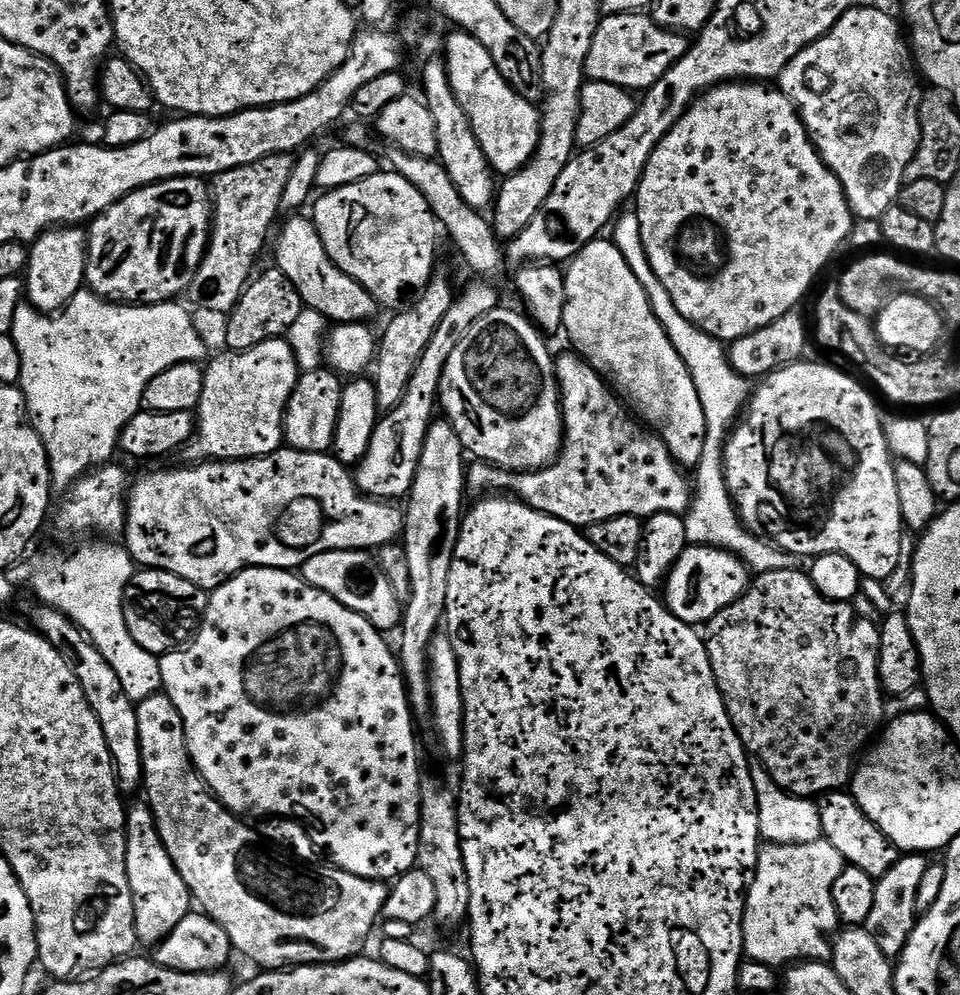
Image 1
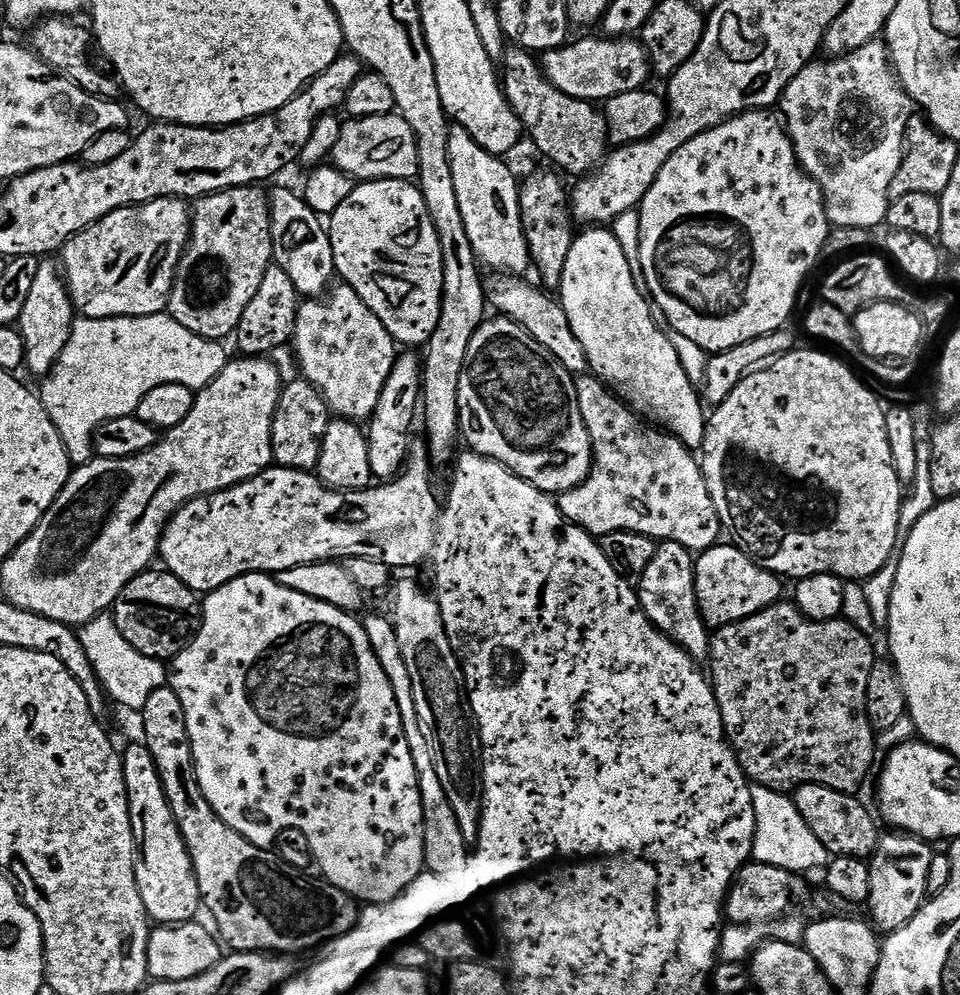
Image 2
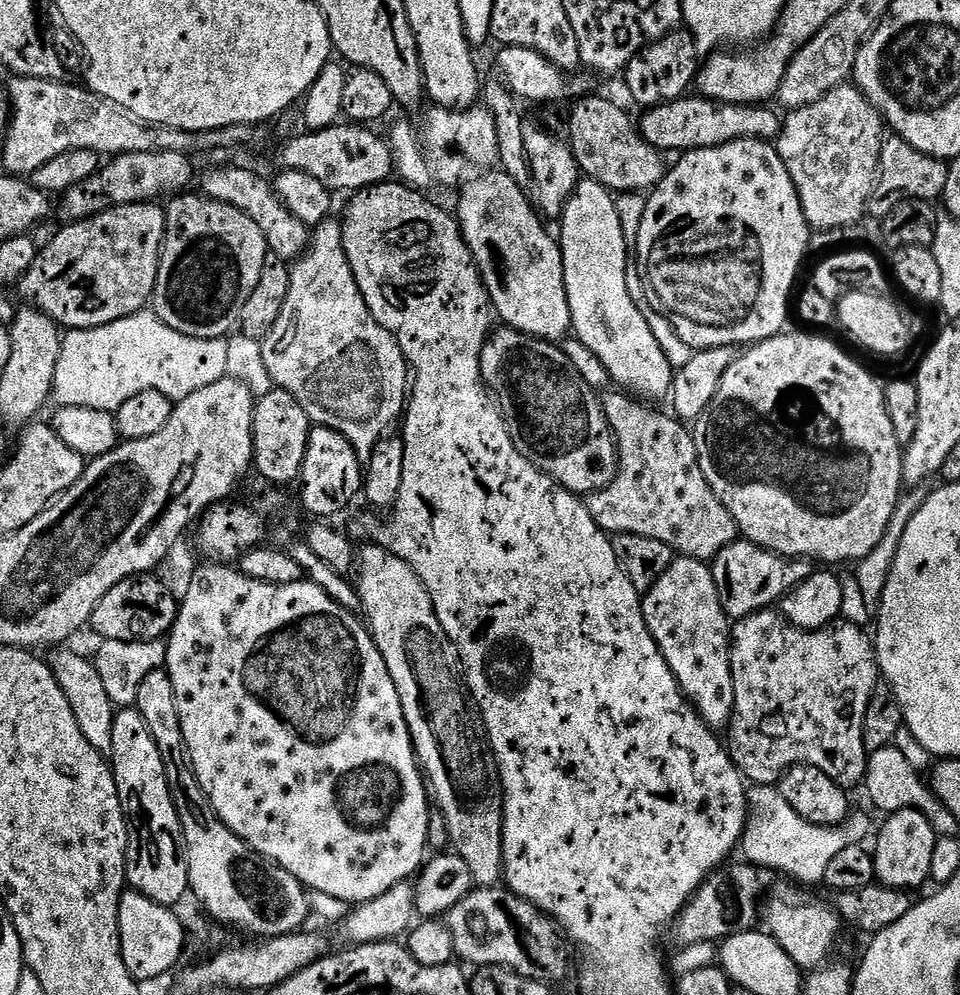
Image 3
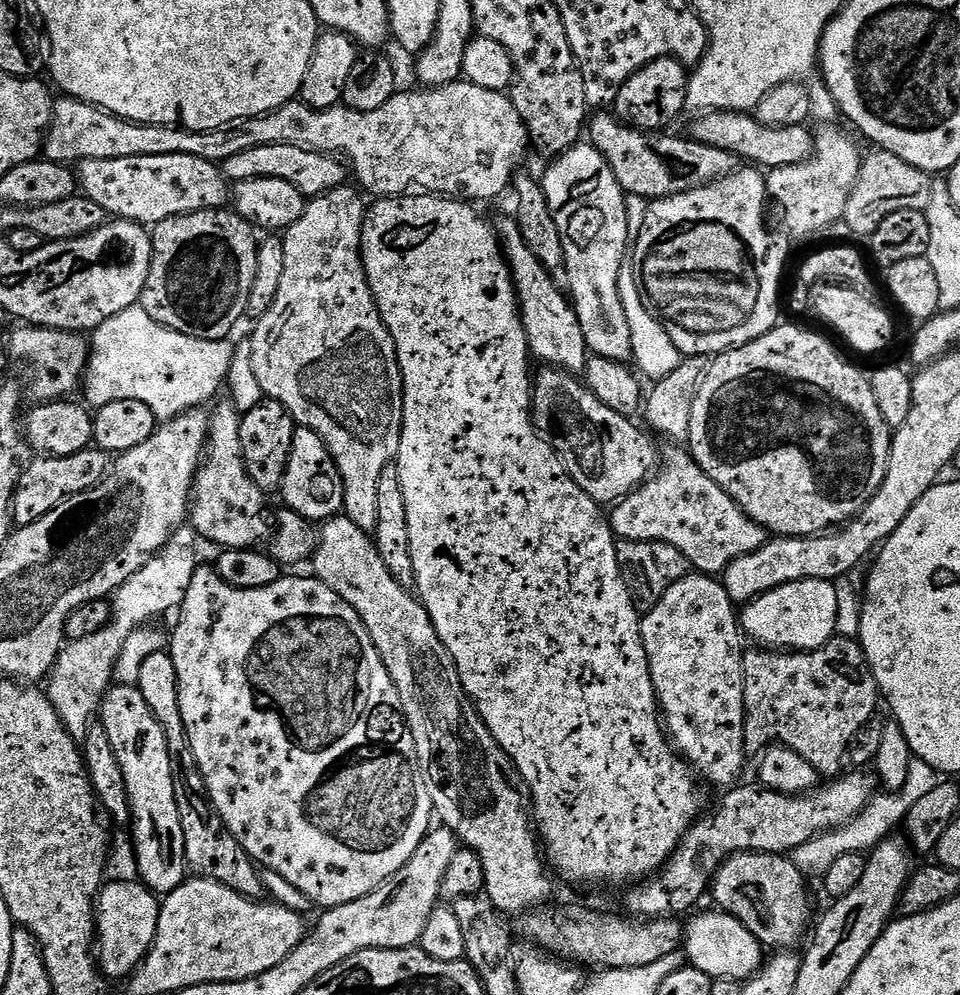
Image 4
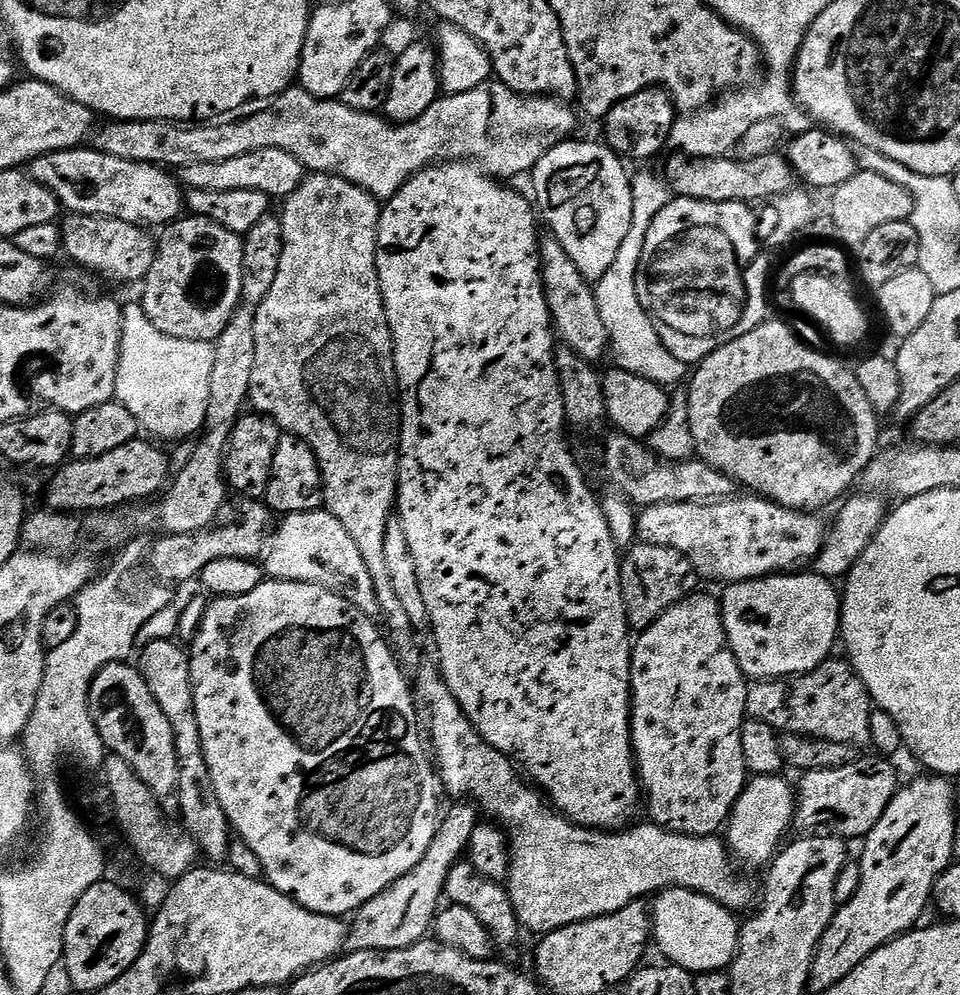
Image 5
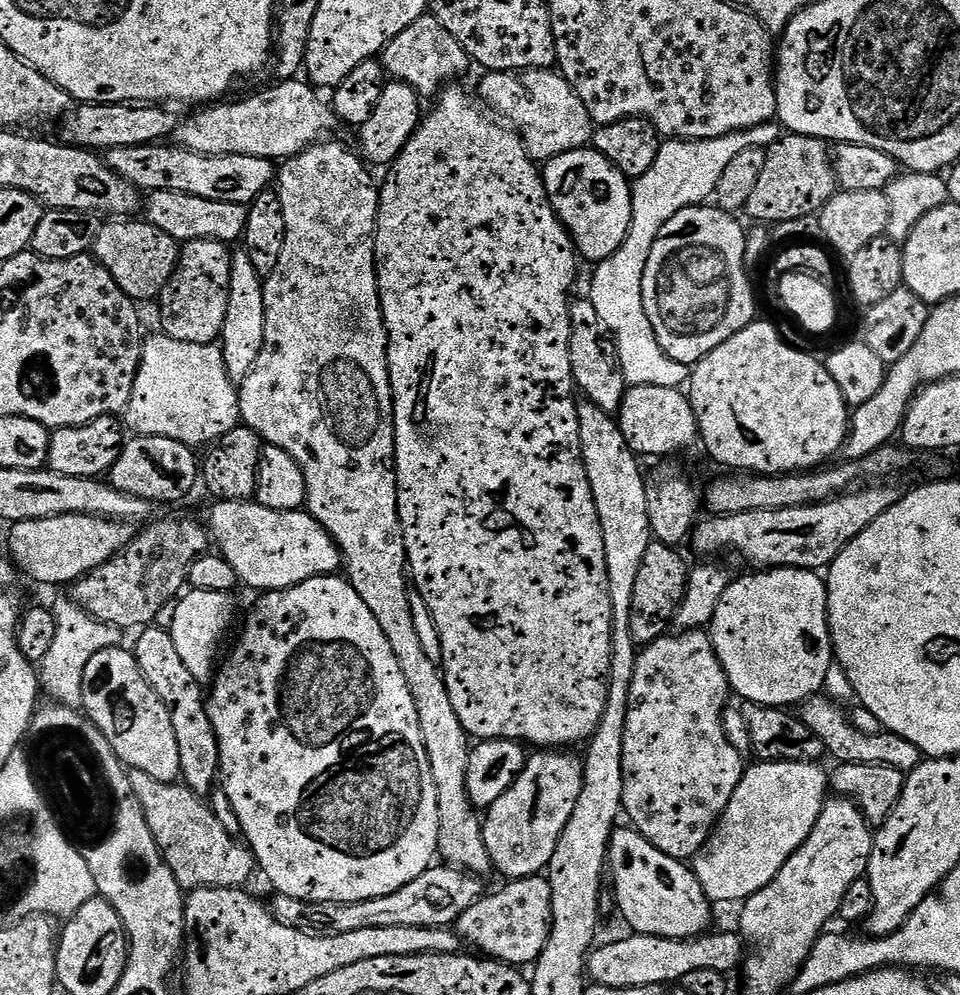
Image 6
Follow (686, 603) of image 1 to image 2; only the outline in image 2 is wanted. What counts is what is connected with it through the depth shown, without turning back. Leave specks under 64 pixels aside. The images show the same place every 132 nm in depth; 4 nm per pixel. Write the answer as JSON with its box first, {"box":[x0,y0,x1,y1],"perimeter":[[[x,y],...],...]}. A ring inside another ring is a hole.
{"box":[695,542,781,630],"perimeter":[[[718,542],[713,548],[708,548],[695,557],[698,604],[705,624],[712,630],[724,624],[733,624],[742,618],[750,618],[781,599],[781,577],[764,567],[743,547],[735,543],[724,543]]]}

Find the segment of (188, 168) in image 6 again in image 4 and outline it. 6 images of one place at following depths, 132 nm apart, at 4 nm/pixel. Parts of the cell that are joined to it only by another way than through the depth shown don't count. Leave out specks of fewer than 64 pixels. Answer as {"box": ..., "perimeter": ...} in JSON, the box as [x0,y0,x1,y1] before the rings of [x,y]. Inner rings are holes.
{"box":[222,144,350,197],"perimeter":[[[267,144],[254,146],[250,150],[242,150],[242,154],[234,154],[222,161],[224,175],[235,182],[246,178],[282,178],[282,182],[290,182],[290,186],[298,186],[304,197],[320,196],[341,187],[344,179],[349,179],[350,172],[343,159],[327,152],[311,152],[308,148],[293,144]]]}

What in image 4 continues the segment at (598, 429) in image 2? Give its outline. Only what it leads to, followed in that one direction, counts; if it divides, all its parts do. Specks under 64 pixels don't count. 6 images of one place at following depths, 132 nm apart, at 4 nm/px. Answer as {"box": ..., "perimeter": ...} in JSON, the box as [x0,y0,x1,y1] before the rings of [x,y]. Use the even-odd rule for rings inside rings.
{"box":[610,447,770,574],"perimeter":[[[668,447],[672,448],[666,449],[665,452],[663,449],[662,463],[656,471],[625,500],[619,501],[611,509],[610,523],[613,536],[622,540],[666,542],[682,550],[682,554],[686,554],[689,565],[700,574],[723,574],[730,566],[730,562],[746,554],[754,554],[754,550],[768,543],[770,539],[768,531],[761,524],[755,524],[740,509],[738,502],[734,502],[734,498],[730,498],[730,494],[726,494],[726,490],[722,490],[722,486],[718,486],[714,478],[706,475],[687,447]]]}

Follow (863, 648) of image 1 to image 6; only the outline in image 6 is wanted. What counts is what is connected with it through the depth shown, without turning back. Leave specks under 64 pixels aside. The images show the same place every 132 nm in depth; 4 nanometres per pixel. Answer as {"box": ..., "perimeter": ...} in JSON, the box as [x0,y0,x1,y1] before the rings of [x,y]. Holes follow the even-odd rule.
{"box":[799,694,922,773],"perimeter":[[[817,694],[810,700],[804,701],[799,709],[800,721],[818,738],[822,738],[825,753],[833,756],[833,761],[841,764],[861,764],[862,766],[894,766],[894,770],[902,773],[913,772],[920,765],[922,753],[914,742],[906,742],[906,738],[896,736],[894,733],[883,730],[878,734],[864,734],[855,728],[849,713],[839,703],[824,694]]]}

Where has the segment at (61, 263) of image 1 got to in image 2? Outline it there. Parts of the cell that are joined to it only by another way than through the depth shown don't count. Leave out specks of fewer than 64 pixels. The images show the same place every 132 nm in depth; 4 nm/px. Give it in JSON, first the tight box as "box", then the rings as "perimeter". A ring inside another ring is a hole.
{"box":[18,259,74,378],"perimeter":[[[41,259],[38,274],[26,298],[18,321],[18,331],[24,343],[24,368],[32,371],[37,378],[42,378],[52,371],[56,359],[62,354],[69,336],[72,335],[74,309],[68,297],[67,283],[62,279],[59,267],[51,264],[51,259]]]}

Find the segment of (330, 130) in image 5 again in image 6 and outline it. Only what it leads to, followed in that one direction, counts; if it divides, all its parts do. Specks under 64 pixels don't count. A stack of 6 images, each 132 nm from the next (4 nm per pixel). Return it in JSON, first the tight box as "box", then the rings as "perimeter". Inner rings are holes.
{"box":[174,68,594,162],"perimeter":[[[530,68],[522,72],[485,71],[483,75],[480,92],[478,91],[479,99],[493,113],[501,112],[496,114],[519,131],[533,160],[547,162],[558,154],[591,145],[594,131],[592,115],[586,110],[582,98],[578,98],[568,79],[560,75],[559,71]],[[300,78],[280,80],[273,88],[236,100],[233,104],[218,102],[203,107],[189,120],[177,123],[174,140],[179,147],[203,156],[229,156],[242,154],[250,158],[266,158],[283,162],[307,150],[311,144],[321,143],[338,117],[332,105],[320,96],[313,85]]]}

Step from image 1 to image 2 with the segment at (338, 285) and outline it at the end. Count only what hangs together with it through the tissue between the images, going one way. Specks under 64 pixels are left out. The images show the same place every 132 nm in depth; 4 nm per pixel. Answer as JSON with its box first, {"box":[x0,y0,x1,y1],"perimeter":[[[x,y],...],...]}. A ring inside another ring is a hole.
{"box":[270,188,336,297],"perimeter":[[[276,188],[270,192],[270,211],[273,261],[279,268],[286,270],[286,275],[290,277],[290,282],[294,282],[301,297],[323,296],[336,276],[334,250],[330,246],[325,221],[317,216],[299,191],[291,192],[288,188]]]}

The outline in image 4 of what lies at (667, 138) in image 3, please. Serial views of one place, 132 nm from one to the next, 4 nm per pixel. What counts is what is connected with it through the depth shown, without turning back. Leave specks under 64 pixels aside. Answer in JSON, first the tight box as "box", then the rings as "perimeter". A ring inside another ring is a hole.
{"box":[691,112,814,170],"perimeter":[[[706,112],[693,120],[696,121],[692,124],[691,139],[718,150],[726,150],[740,157],[741,161],[751,162],[760,170],[794,166],[798,162],[806,162],[812,156],[814,136],[811,131],[807,132],[804,124],[775,128],[761,124],[755,115],[746,112]]]}

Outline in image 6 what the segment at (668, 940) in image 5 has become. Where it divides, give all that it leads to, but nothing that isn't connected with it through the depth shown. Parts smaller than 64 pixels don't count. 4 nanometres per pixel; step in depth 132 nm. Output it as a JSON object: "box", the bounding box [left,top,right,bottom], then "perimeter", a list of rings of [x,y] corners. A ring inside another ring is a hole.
{"box":[607,826,714,940],"perimeter":[[[631,826],[617,827],[608,843],[607,875],[610,877],[610,888],[616,891],[616,904],[624,915],[633,933],[641,936],[661,936],[675,940],[693,940],[695,936],[703,936],[713,927],[712,909],[714,904],[708,899],[702,883],[695,876],[693,869],[685,861],[675,860],[652,843]]]}

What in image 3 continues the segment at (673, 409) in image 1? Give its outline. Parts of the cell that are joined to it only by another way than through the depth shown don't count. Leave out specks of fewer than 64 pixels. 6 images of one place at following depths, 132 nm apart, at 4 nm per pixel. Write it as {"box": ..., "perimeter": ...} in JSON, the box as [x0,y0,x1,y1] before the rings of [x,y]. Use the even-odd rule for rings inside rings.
{"box":[558,178,674,402],"perimeter":[[[587,178],[581,179],[574,190],[570,202],[562,217],[558,243],[564,259],[564,277],[566,278],[566,298],[570,302],[572,315],[572,332],[575,339],[580,340],[594,354],[598,354],[602,366],[606,366],[608,379],[619,386],[625,393],[648,402],[660,400],[672,391],[674,369],[666,358],[662,346],[658,346],[658,338],[654,338],[654,330],[650,330],[650,322],[642,318],[642,308],[630,298],[630,290],[626,286],[626,270],[630,266],[630,245],[626,242],[622,222],[618,222],[618,210],[613,193],[603,188],[598,182]]]}

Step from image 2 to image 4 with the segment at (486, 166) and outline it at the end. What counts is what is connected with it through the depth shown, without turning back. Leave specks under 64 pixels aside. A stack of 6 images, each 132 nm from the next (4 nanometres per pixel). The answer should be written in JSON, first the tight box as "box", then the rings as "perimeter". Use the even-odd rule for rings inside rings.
{"box":[494,219,590,374],"perimeter":[[[515,219],[495,221],[494,227],[504,261],[508,263],[516,287],[520,316],[524,320],[531,355],[537,361],[540,359],[541,365],[549,368],[560,368],[563,372],[573,374],[583,373],[590,353],[571,299],[565,293],[564,296],[560,293],[561,285],[553,280],[542,262],[538,262],[538,258],[530,254],[530,246],[526,246],[526,238],[522,238],[522,230],[516,225]]]}

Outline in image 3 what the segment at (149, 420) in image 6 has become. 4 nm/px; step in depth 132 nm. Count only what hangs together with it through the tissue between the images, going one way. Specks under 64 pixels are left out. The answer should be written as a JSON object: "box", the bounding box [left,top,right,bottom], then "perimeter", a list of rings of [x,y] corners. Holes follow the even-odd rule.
{"box":[52,310,228,414],"perimeter":[[[151,310],[136,312],[106,326],[74,328],[65,331],[60,342],[52,395],[55,403],[62,408],[90,406],[94,410],[106,410],[113,414],[122,406],[122,402],[126,402],[126,398],[134,398],[134,394],[142,394],[142,390],[158,390],[173,402],[179,402],[202,390],[202,386],[210,386],[228,376],[227,344],[224,338],[194,338],[178,330],[170,330],[170,326],[166,326],[166,322],[159,320]]]}

